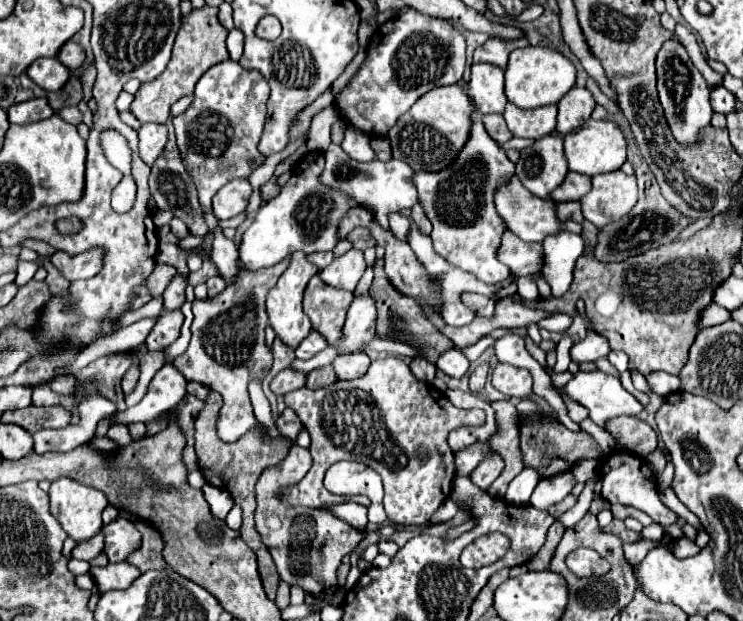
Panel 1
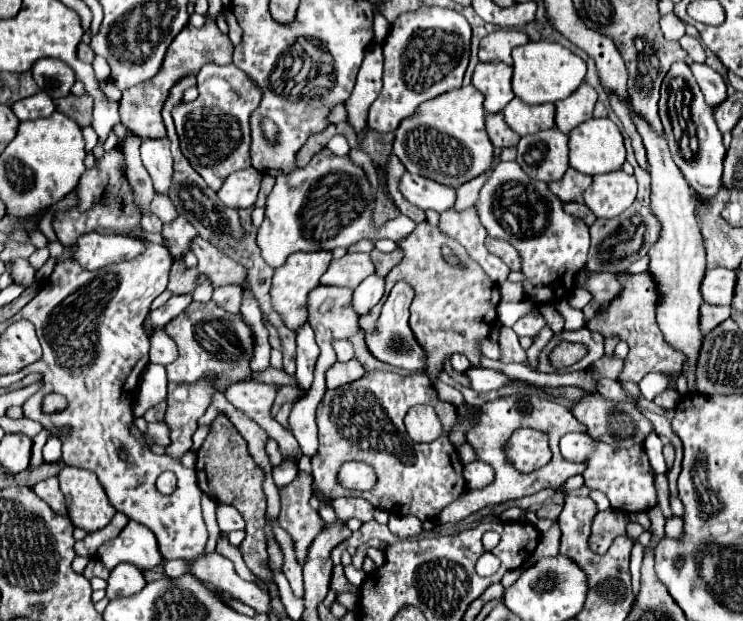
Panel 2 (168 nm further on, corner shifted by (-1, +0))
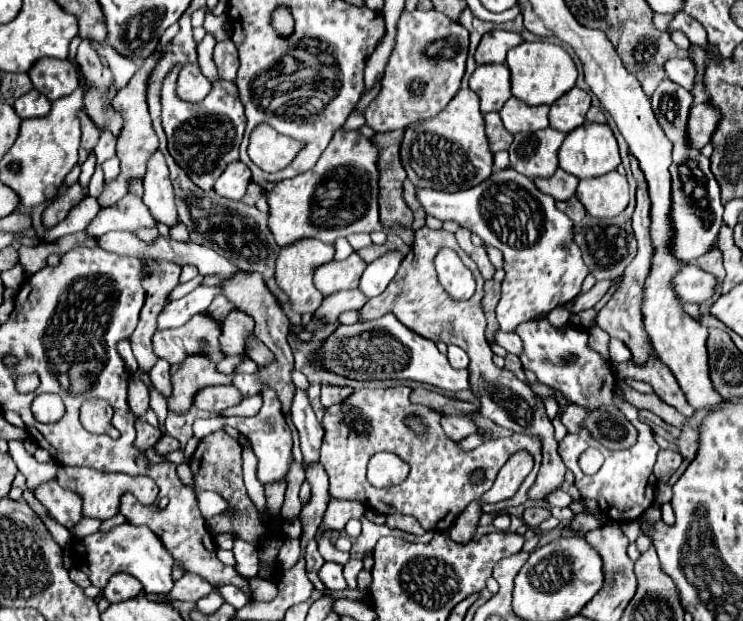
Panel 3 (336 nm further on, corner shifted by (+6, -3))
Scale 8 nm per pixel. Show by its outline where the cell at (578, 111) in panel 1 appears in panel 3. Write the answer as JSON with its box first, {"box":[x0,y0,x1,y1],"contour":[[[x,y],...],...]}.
{"box":[550,87,590,133],"contour":[[[572,87],[566,95],[550,105],[550,127],[568,133],[586,121],[590,95],[580,87]]]}

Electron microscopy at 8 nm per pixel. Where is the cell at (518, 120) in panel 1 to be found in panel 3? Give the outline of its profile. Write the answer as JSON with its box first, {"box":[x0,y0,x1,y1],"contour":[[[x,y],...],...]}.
{"box":[500,97,548,135],"contour":[[[512,97],[504,103],[500,109],[500,117],[504,121],[504,127],[514,135],[520,131],[538,131],[548,127],[548,105],[530,107],[522,103],[520,99]]]}

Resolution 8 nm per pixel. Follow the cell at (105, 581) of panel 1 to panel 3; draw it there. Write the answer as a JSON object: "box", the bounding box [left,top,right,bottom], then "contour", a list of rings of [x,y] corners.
{"box":[104,573,142,603],"contour":[[[118,573],[114,575],[106,589],[104,589],[104,597],[110,603],[118,603],[118,601],[126,601],[132,597],[138,597],[142,593],[142,583],[138,583],[138,579],[134,579],[132,575],[126,573]]]}

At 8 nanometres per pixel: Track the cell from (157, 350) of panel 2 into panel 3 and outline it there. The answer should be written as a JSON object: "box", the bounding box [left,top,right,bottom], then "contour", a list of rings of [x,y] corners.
{"box":[150,359,172,399],"contour":[[[158,359],[158,363],[152,367],[150,375],[150,383],[152,387],[162,393],[166,399],[172,395],[172,383],[170,383],[170,363],[166,363],[164,359]]]}

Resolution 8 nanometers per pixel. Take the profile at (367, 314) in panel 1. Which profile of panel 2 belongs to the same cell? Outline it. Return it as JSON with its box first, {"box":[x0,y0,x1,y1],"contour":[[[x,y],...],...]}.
{"box":[353,276,385,316],"contour":[[[367,276],[367,280],[355,288],[353,292],[353,310],[357,312],[357,316],[367,316],[371,312],[371,308],[383,298],[383,286],[385,280],[381,276]]]}

